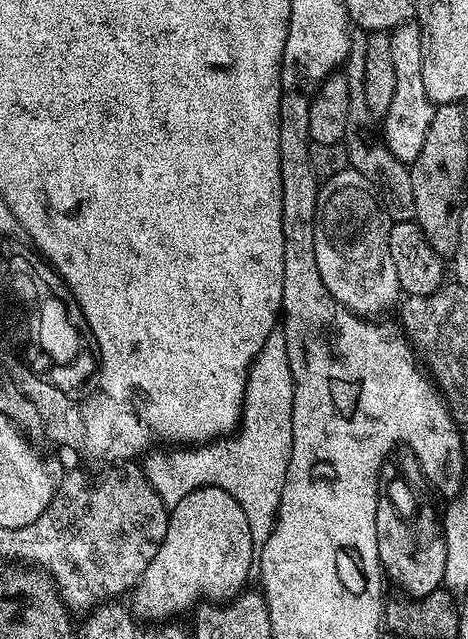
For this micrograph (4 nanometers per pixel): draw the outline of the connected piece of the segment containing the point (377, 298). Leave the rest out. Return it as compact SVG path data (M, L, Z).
M356 167L345 168L337 172L329 181L317 189L317 213L313 219L313 249L317 263L317 278L327 286L327 290L347 310L356 316L377 318L389 307L398 303L402 295L399 278L395 275L395 266L391 259L391 246L387 242L391 221L377 191L367 182L367 178Z

